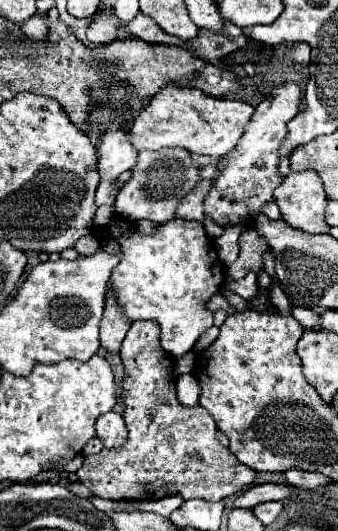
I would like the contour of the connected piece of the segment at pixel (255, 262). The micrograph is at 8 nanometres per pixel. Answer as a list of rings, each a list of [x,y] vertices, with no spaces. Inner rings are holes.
[[[249,229],[241,235],[239,249],[239,259],[229,265],[229,277],[241,279],[247,271],[255,271],[259,275],[259,271],[263,269],[263,253],[269,249],[267,243],[263,243],[263,239]]]

